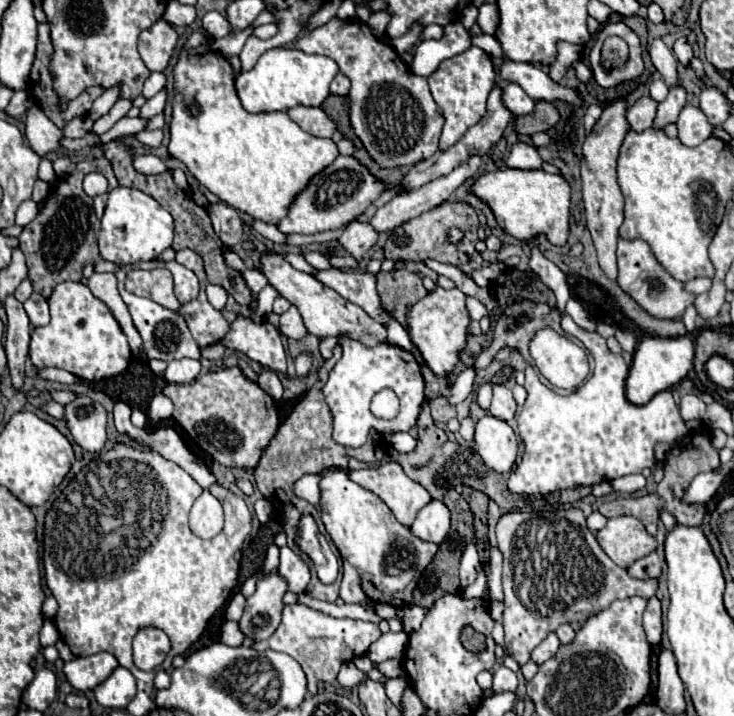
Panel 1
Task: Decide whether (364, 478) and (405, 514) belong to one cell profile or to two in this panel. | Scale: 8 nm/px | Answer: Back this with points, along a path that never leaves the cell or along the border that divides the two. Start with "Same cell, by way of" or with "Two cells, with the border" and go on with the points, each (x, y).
Same cell, by way of (386, 495)

